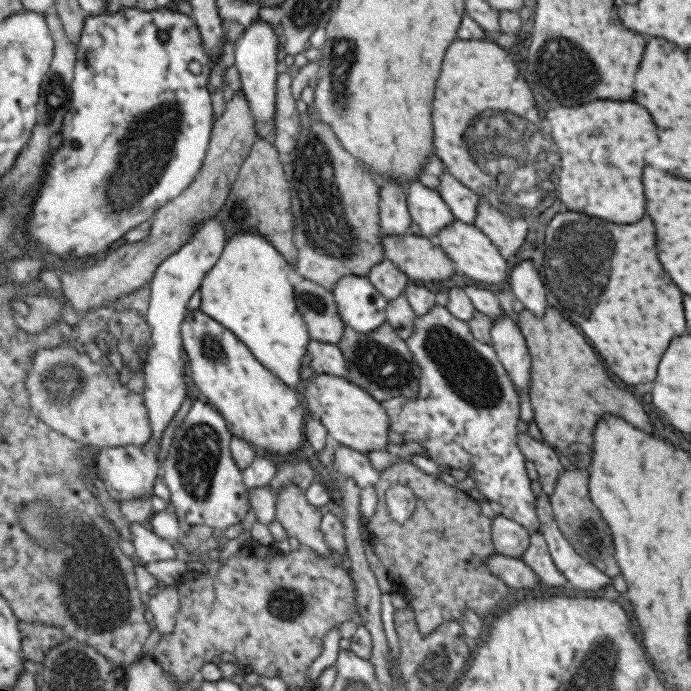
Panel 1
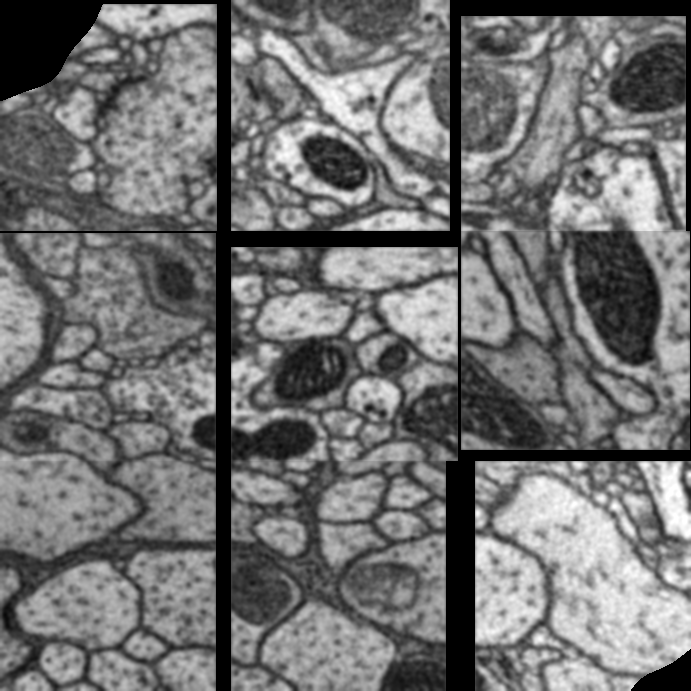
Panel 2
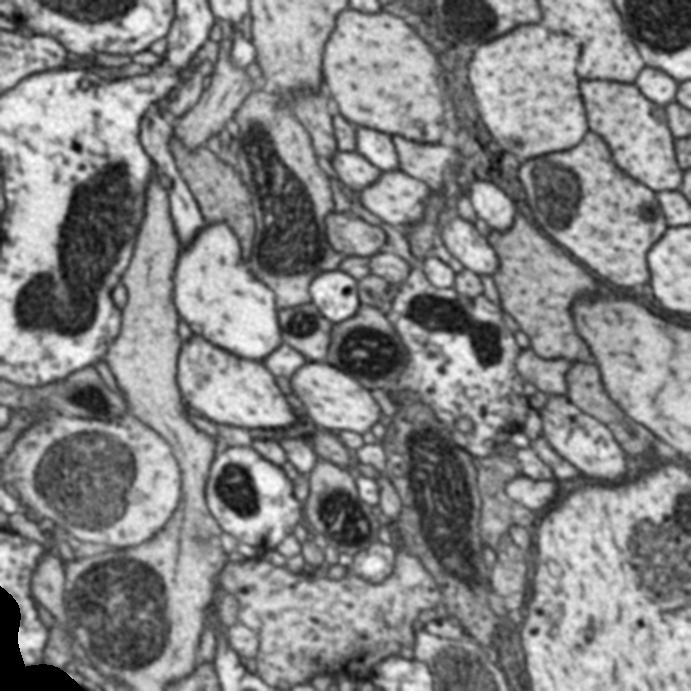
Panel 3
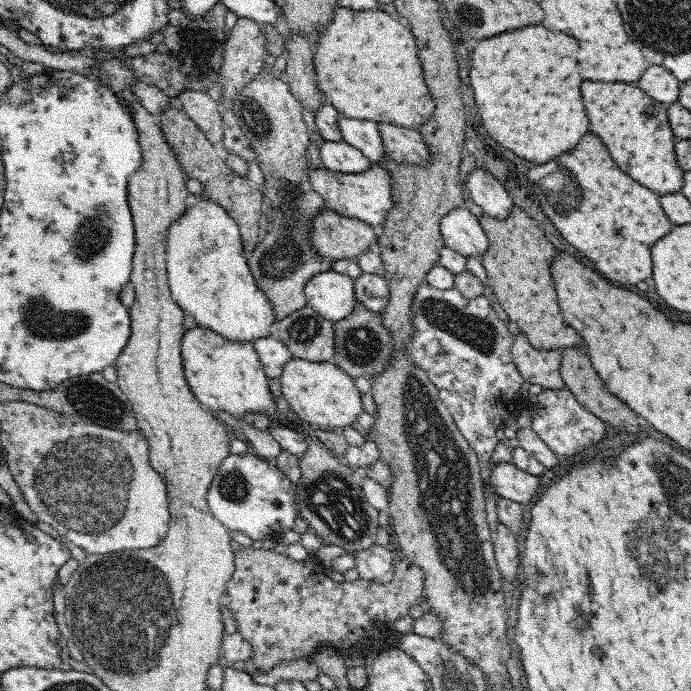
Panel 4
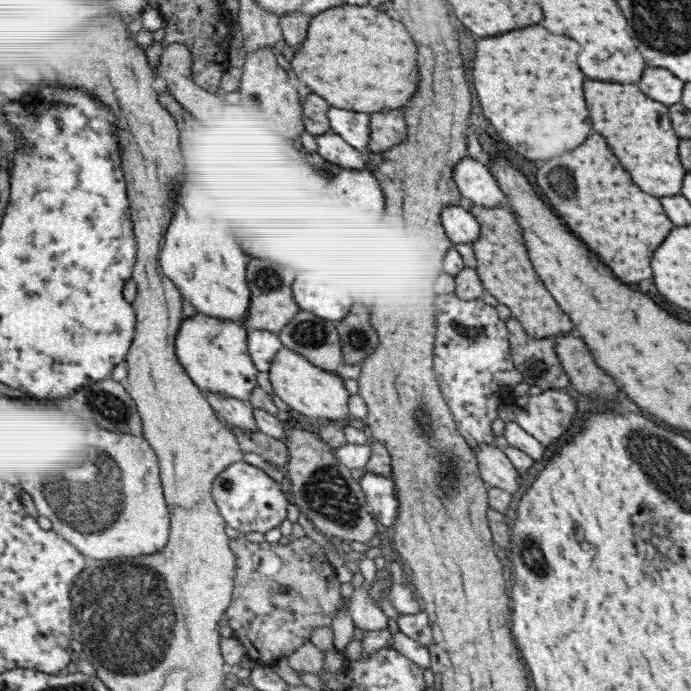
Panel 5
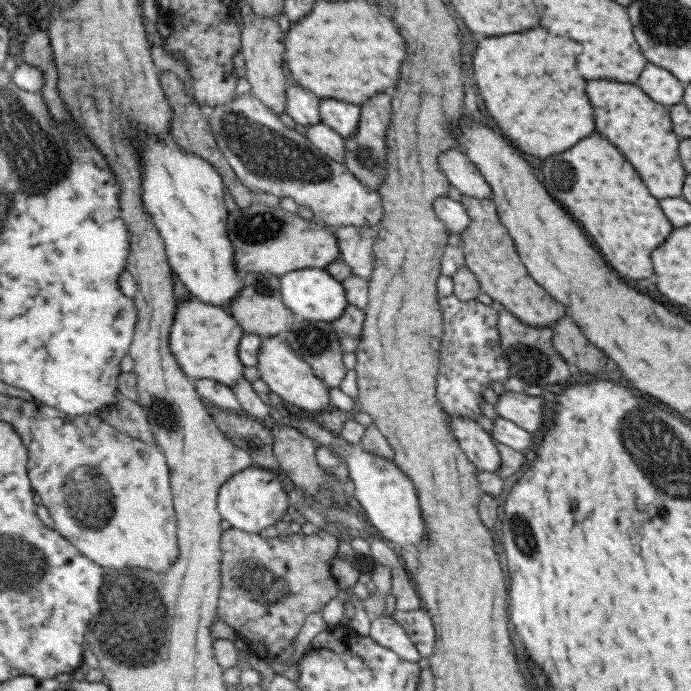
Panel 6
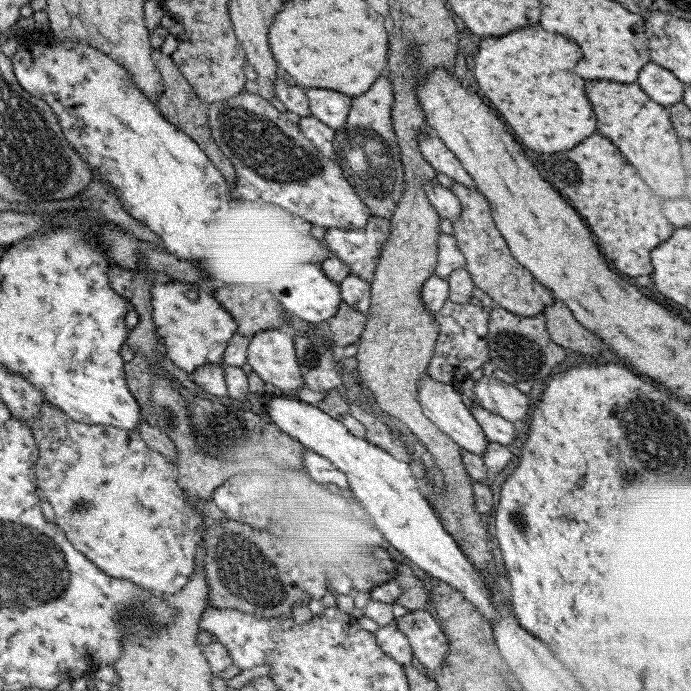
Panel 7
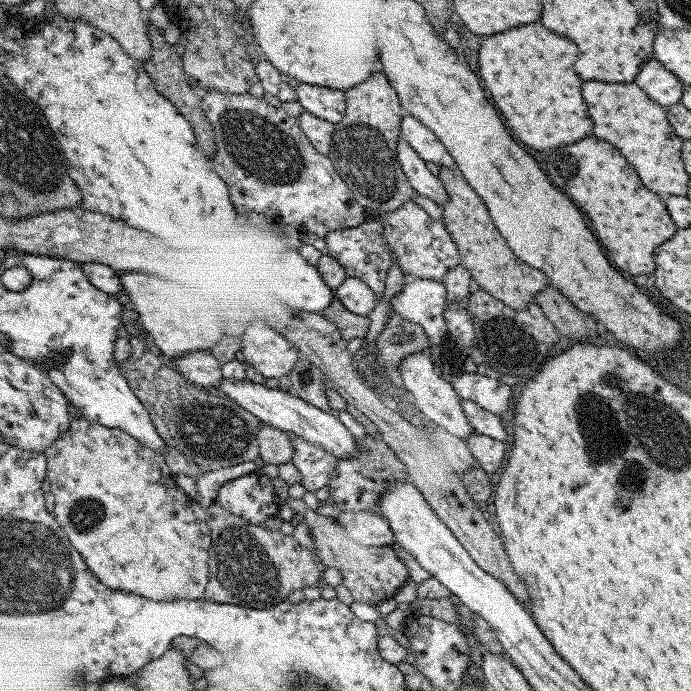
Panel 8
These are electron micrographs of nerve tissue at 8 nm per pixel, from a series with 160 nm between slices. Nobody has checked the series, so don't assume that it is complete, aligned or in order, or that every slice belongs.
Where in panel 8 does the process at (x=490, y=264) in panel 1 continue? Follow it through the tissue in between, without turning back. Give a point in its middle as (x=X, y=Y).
(x=272, y=167)

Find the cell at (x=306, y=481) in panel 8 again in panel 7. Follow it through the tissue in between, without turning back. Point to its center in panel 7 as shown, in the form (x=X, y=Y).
(x=319, y=468)

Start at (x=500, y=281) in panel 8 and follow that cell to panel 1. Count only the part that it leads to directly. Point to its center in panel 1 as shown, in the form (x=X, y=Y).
(x=569, y=392)

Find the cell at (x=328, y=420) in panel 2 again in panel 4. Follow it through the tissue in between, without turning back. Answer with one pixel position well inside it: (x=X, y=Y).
(x=371, y=291)

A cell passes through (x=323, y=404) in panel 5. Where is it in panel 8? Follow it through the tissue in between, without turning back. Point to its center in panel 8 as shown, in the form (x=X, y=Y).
(x=273, y=355)

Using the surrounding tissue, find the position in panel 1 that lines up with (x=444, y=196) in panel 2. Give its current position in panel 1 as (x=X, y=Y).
(x=160, y=346)

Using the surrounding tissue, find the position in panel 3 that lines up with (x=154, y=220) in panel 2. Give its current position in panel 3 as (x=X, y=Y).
(x=416, y=554)

